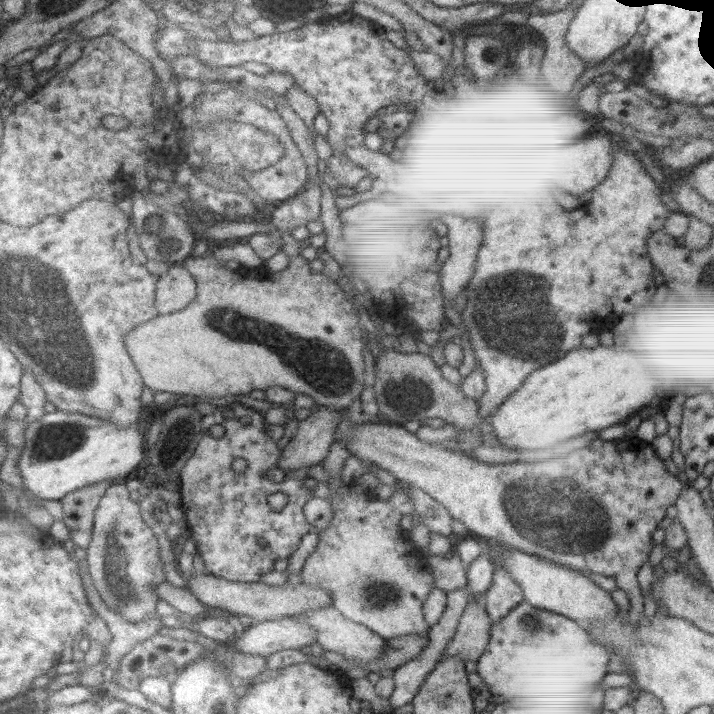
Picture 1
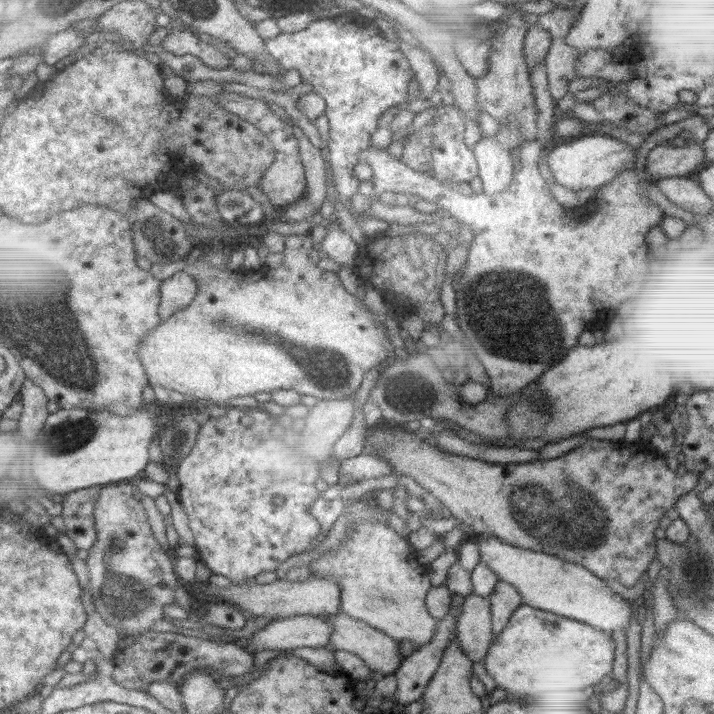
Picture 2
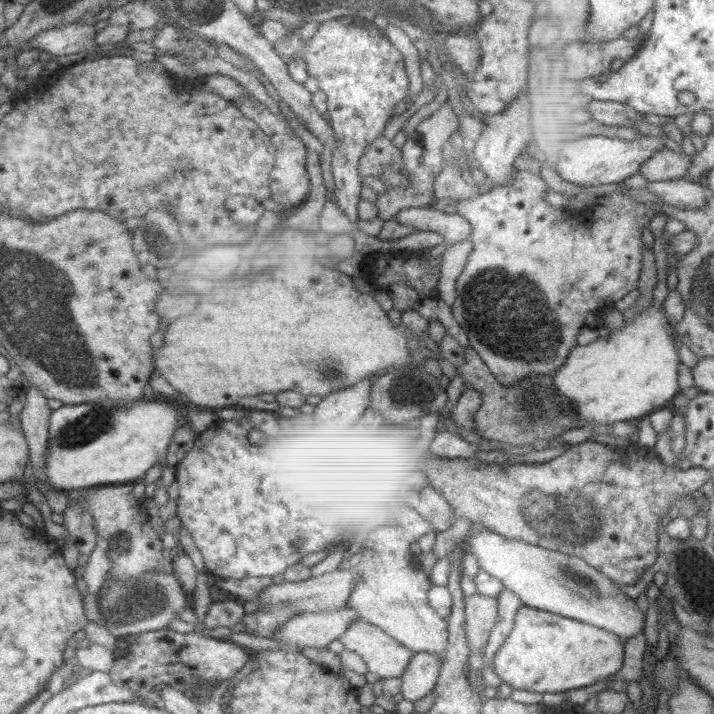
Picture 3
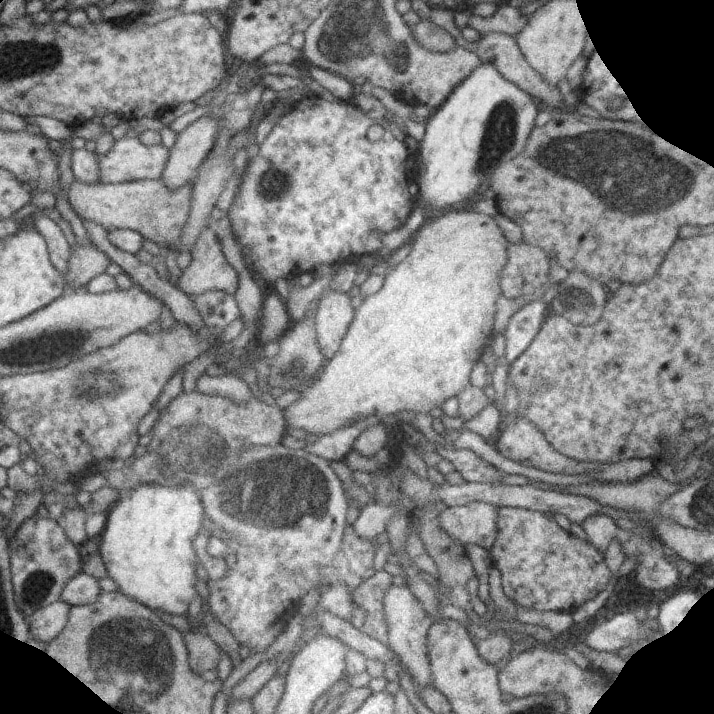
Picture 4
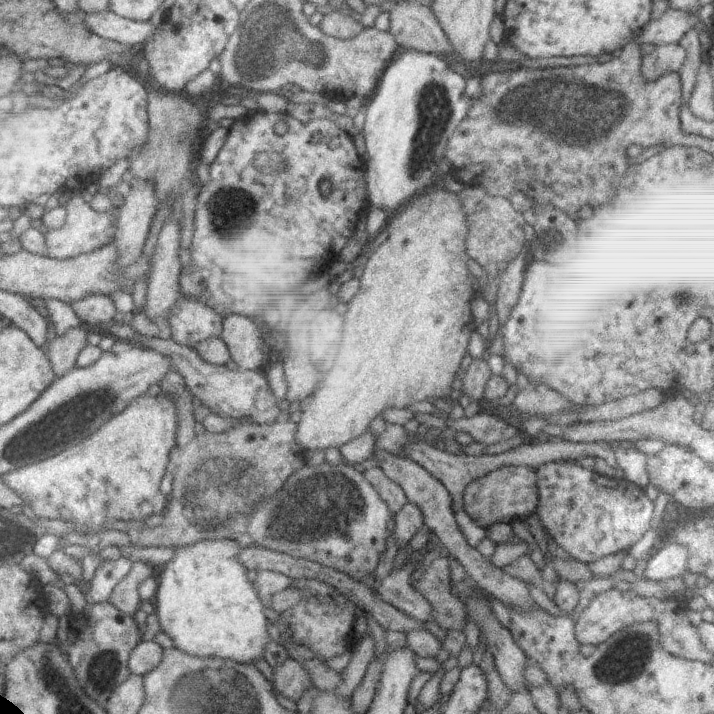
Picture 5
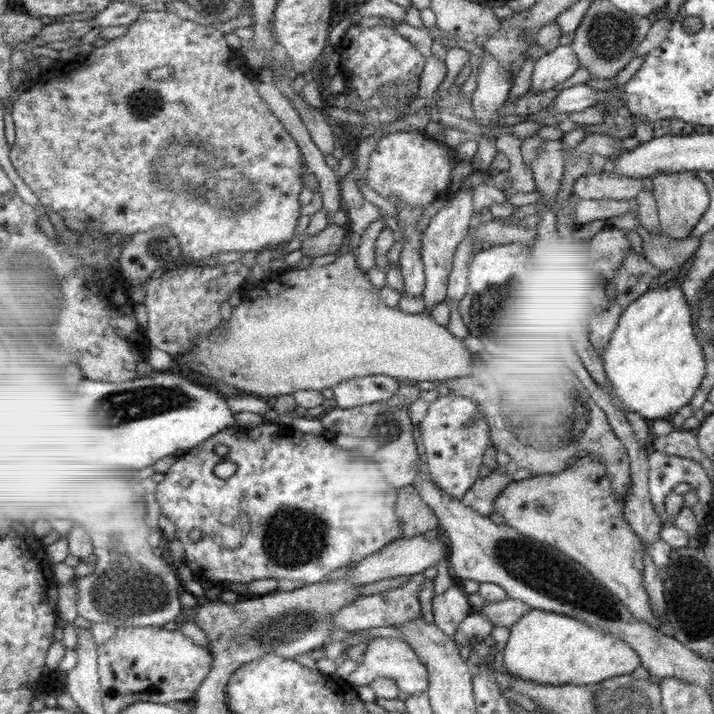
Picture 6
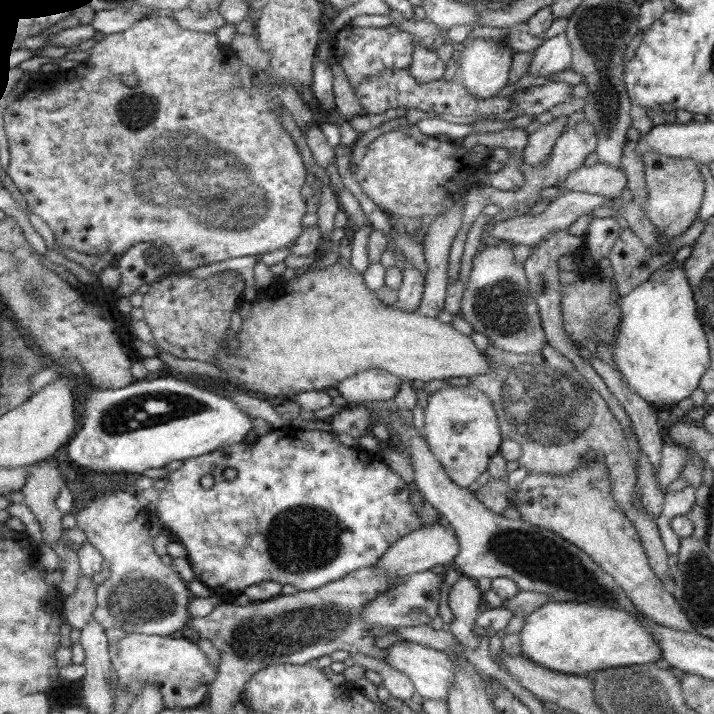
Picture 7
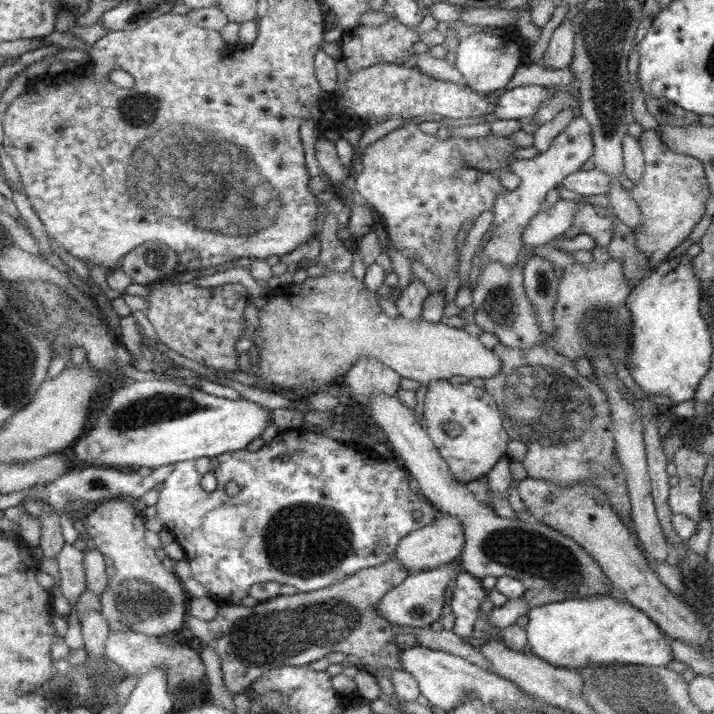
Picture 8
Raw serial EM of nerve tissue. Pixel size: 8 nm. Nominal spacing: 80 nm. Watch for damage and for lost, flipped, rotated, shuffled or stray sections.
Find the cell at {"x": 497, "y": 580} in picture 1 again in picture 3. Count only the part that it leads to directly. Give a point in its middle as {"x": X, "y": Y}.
{"x": 508, "y": 605}

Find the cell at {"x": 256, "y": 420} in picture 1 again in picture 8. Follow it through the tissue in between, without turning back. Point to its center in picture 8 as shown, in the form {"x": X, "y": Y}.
{"x": 334, "y": 508}

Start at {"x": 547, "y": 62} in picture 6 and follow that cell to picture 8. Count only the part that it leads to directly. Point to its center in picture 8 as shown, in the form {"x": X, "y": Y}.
{"x": 559, "y": 53}

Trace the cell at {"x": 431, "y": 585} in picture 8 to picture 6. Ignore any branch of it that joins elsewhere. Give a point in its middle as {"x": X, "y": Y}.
{"x": 397, "y": 607}

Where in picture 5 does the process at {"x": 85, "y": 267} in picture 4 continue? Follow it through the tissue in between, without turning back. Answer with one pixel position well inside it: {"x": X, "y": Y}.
{"x": 63, "y": 350}

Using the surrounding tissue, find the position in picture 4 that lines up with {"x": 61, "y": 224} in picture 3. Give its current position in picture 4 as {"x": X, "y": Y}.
{"x": 663, "y": 249}

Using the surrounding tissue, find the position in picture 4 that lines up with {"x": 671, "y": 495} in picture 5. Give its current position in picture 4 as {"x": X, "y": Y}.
{"x": 624, "y": 572}

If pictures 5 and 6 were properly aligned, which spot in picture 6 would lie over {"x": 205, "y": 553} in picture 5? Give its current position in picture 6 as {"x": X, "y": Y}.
{"x": 602, "y": 394}

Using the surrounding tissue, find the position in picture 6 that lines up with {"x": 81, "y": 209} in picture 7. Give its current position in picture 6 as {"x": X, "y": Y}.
{"x": 86, "y": 199}

